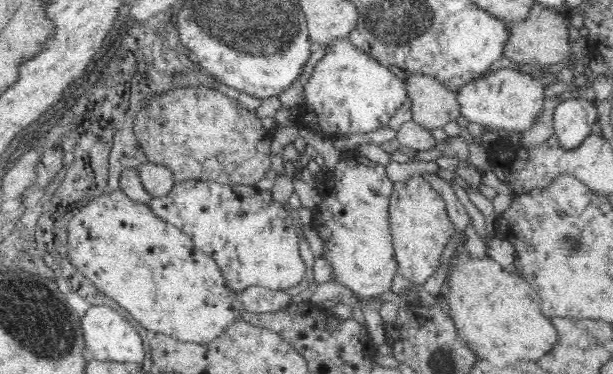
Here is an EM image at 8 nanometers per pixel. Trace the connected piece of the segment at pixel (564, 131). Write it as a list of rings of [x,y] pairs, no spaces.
[[[570,98],[559,103],[553,110],[554,135],[564,150],[576,150],[591,134],[591,127],[597,121],[595,102],[581,98]]]

